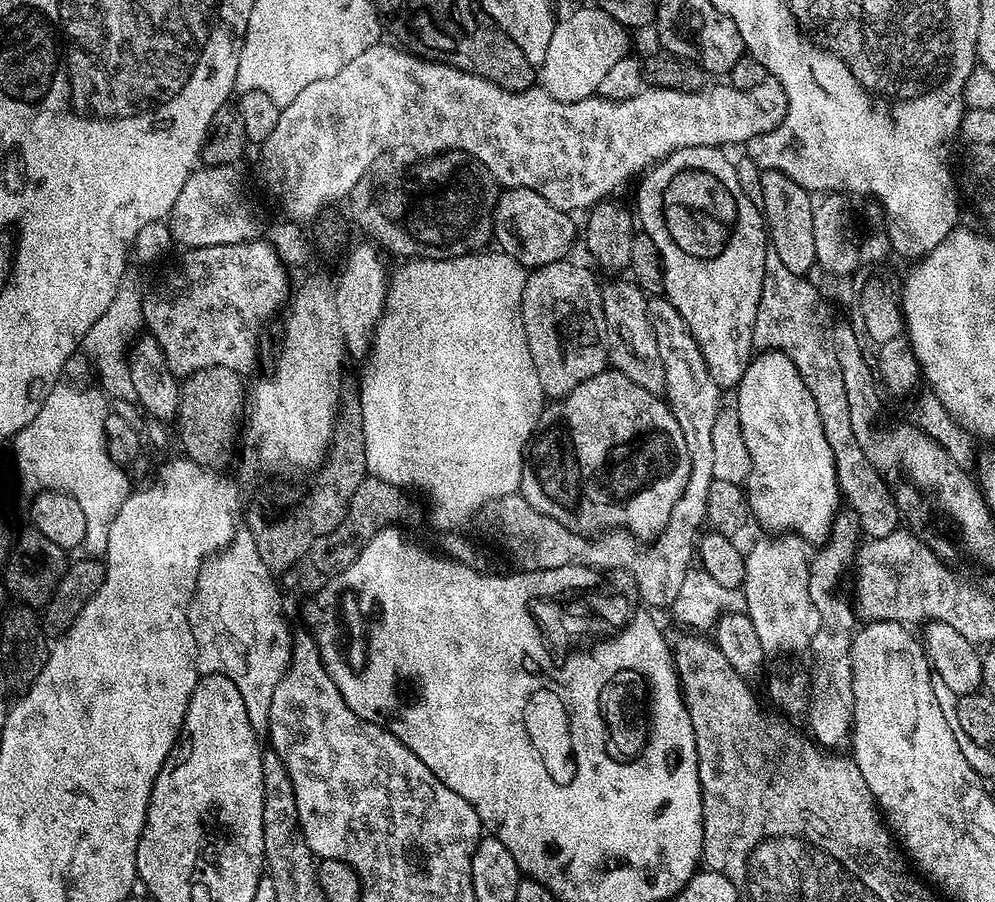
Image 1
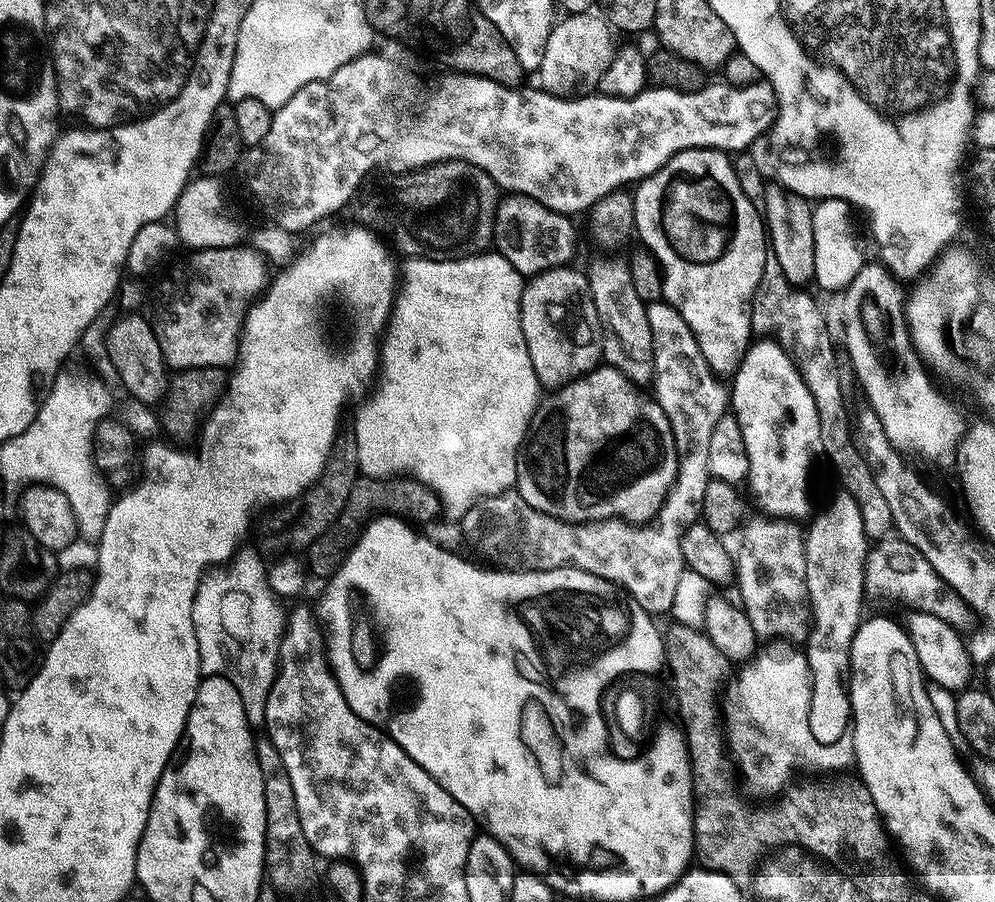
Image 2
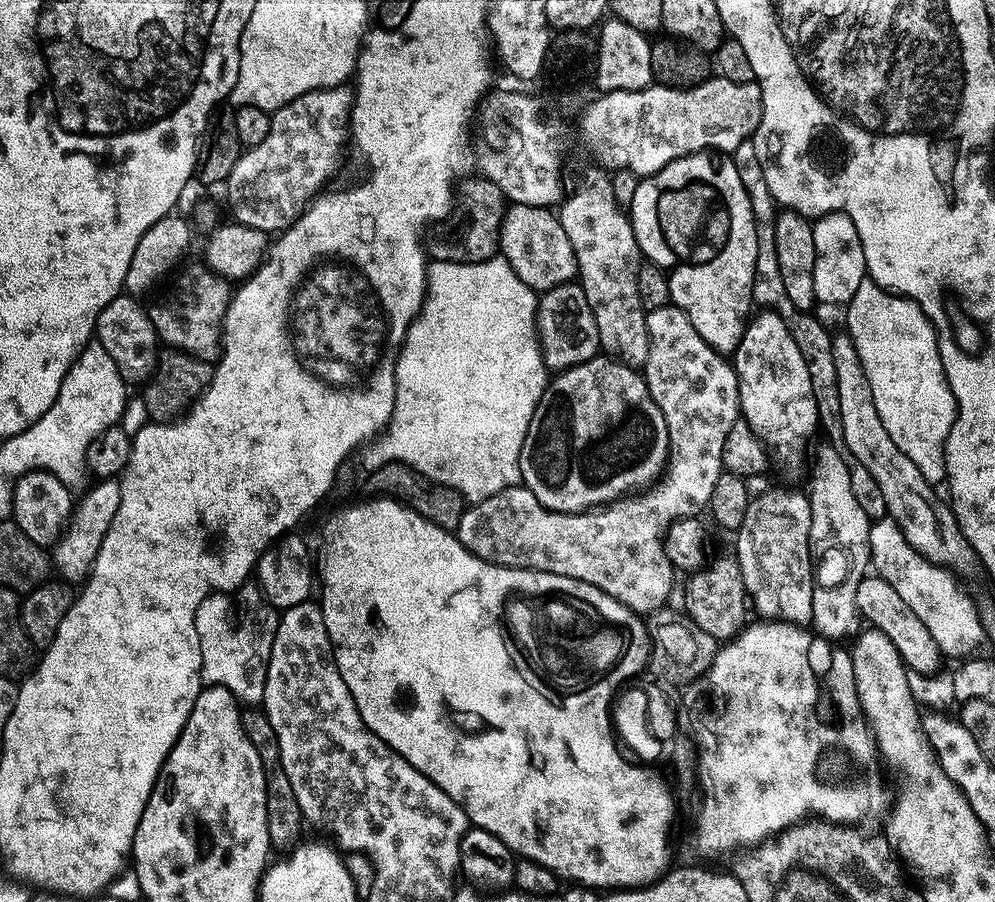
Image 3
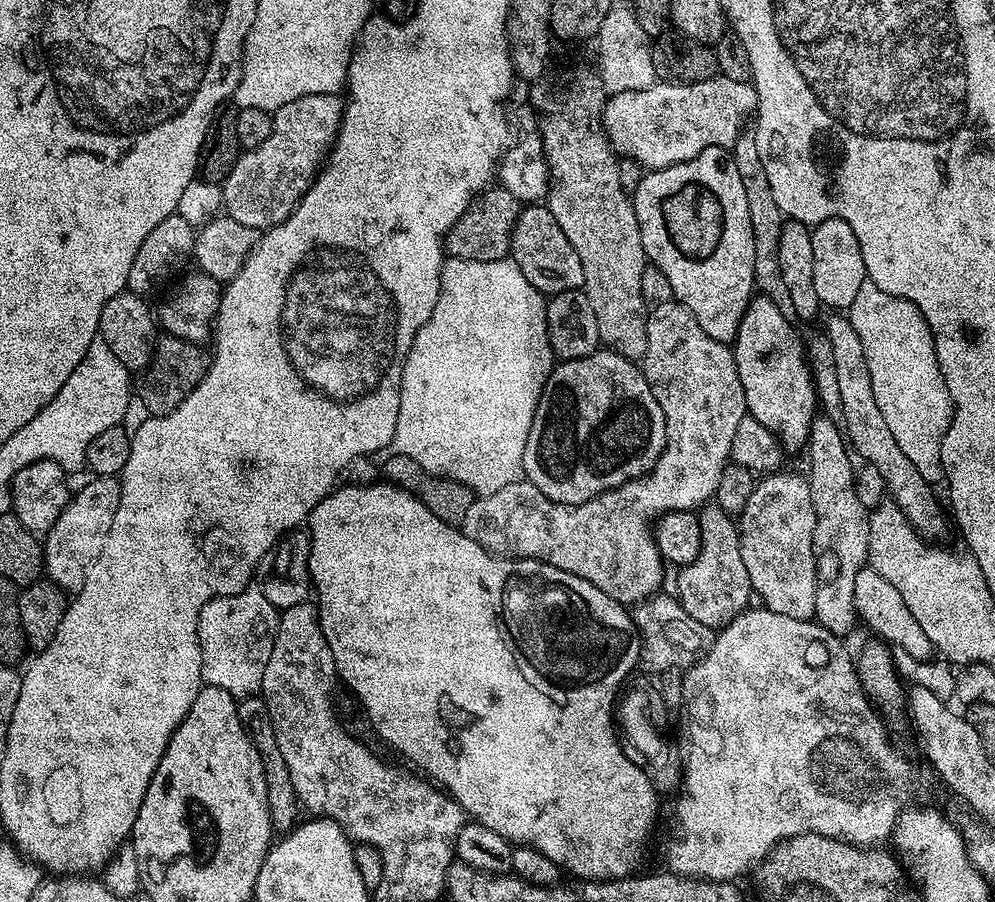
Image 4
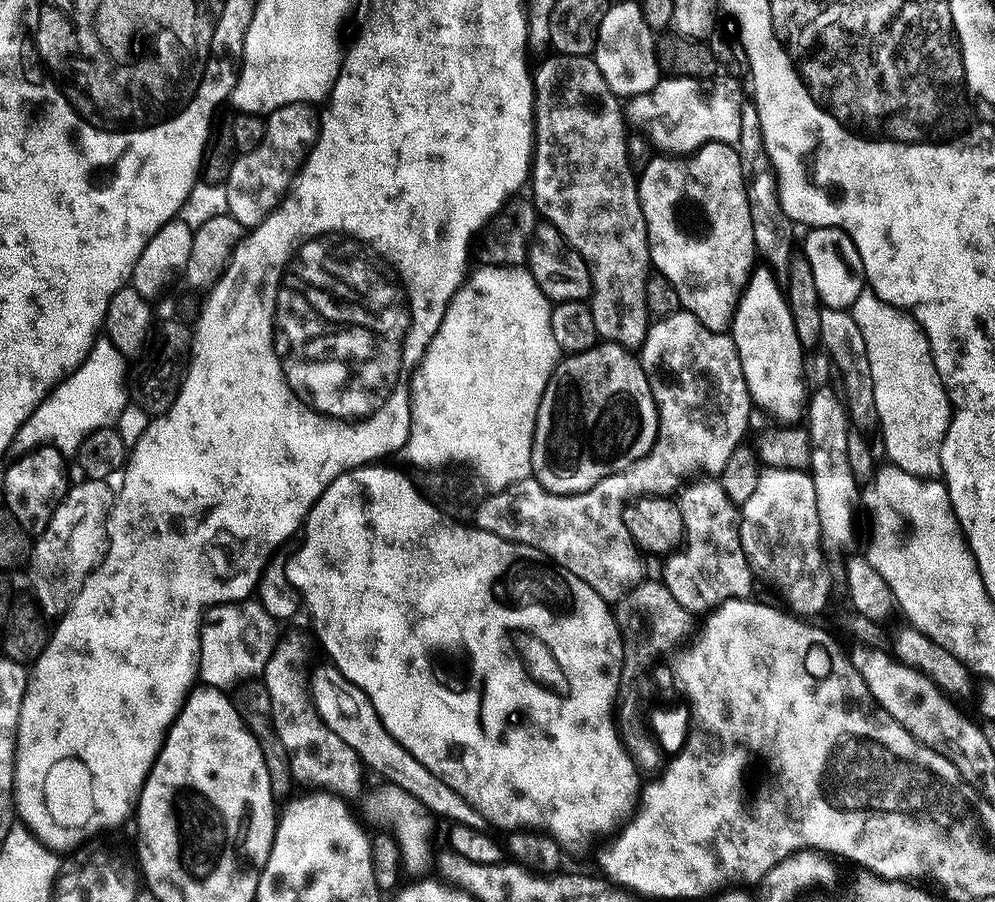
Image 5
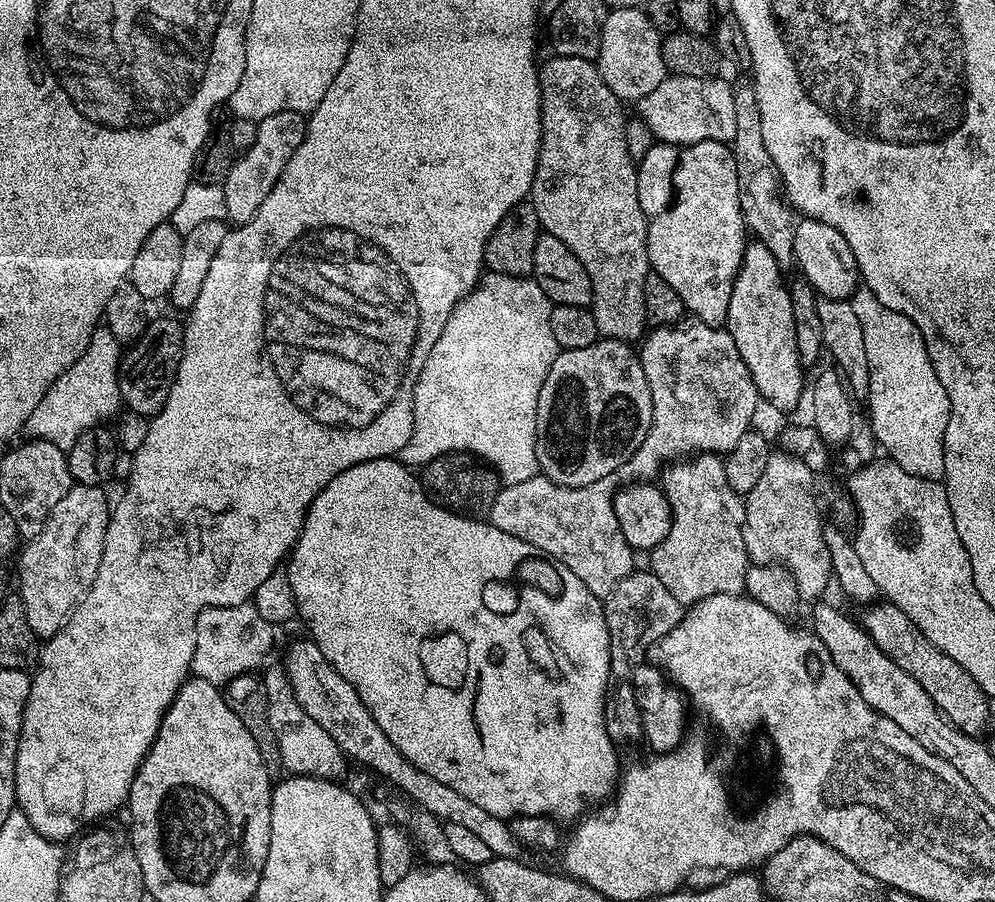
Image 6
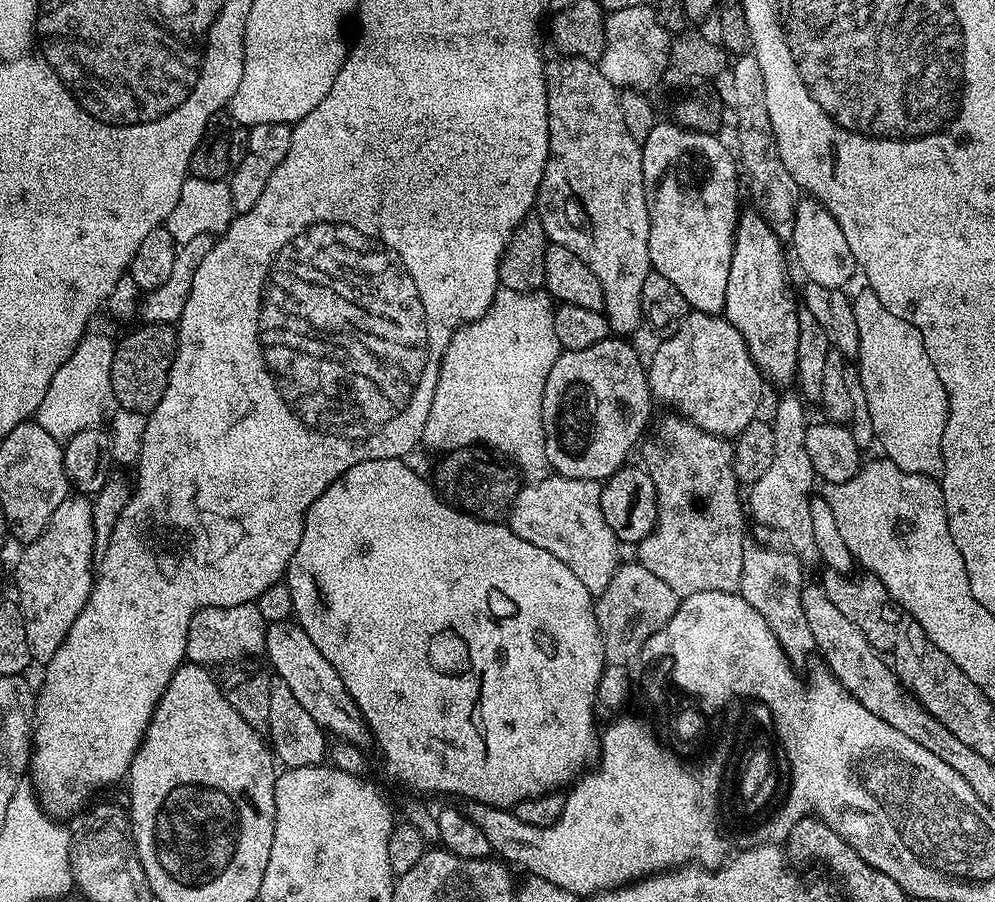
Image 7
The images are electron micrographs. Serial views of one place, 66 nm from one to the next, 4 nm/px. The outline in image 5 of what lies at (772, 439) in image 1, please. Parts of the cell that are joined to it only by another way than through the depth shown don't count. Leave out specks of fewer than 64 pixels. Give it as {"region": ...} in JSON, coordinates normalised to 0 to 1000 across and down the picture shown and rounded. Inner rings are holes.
{"region":[[[770,295],[757,296],[740,340],[734,371],[740,380],[757,449],[770,460],[785,466],[782,467],[785,471],[803,471],[809,465],[814,438],[813,431],[808,431],[810,387],[804,380],[802,366],[798,366],[798,353],[794,348],[789,320]]]}

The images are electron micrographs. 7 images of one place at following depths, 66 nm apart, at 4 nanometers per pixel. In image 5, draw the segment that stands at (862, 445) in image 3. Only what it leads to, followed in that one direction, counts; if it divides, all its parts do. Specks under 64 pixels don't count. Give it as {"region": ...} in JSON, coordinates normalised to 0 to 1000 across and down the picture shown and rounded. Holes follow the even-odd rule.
{"region":[[[826,340],[826,366],[824,367],[825,387],[832,389],[844,421],[848,425],[846,442],[851,451],[852,465],[861,476],[879,476],[880,451],[878,450],[878,415],[874,415],[874,397],[870,392],[870,379],[862,357],[858,357],[855,345]]]}

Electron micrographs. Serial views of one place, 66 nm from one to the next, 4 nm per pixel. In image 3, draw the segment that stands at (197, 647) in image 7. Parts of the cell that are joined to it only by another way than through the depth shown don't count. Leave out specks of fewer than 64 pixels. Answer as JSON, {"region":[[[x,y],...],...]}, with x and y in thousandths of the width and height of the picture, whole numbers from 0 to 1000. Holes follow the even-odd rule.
{"region":[[[244,649],[238,661],[240,664],[238,663],[235,666],[230,657],[213,657],[213,665],[206,663],[196,678],[196,697],[199,701],[200,715],[203,722],[201,751],[206,759],[219,758],[226,766],[235,769],[242,782],[257,783],[265,774],[271,721],[274,720],[274,703],[280,692],[280,682],[278,675],[266,665],[258,649]]]}

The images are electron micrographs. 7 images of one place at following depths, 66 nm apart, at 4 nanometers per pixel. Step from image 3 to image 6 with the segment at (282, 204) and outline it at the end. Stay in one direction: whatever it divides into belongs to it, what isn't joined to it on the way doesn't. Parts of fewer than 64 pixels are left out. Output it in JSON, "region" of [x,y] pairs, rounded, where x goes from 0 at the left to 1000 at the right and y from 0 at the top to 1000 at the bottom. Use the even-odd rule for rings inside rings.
{"region":[[[281,123],[279,126],[269,127],[267,131],[258,136],[259,152],[251,166],[245,169],[241,174],[236,176],[231,193],[226,197],[223,211],[226,217],[227,238],[236,249],[243,249],[250,245],[251,242],[258,237],[258,233],[265,225],[271,215],[271,211],[278,204],[279,197],[285,192],[285,186],[289,183],[295,166],[306,156],[307,143],[298,135],[301,133],[293,123]]]}

